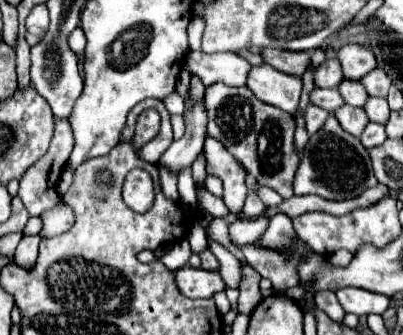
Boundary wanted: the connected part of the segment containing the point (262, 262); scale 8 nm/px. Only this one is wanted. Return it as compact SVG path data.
M257 244L241 248L245 260L259 272L263 278L273 282L275 290L289 290L297 286L297 272L293 272L293 264L285 260L285 256L277 256L275 252L259 252Z

